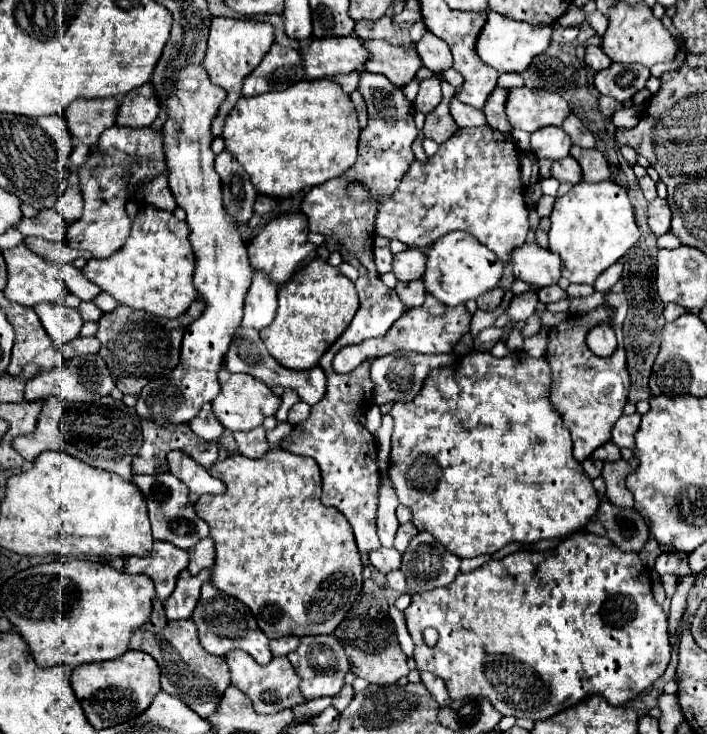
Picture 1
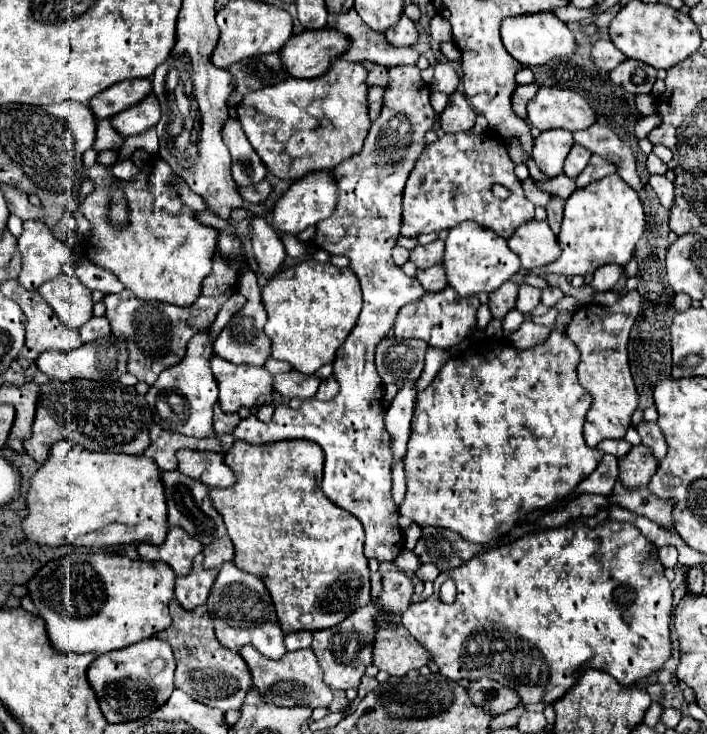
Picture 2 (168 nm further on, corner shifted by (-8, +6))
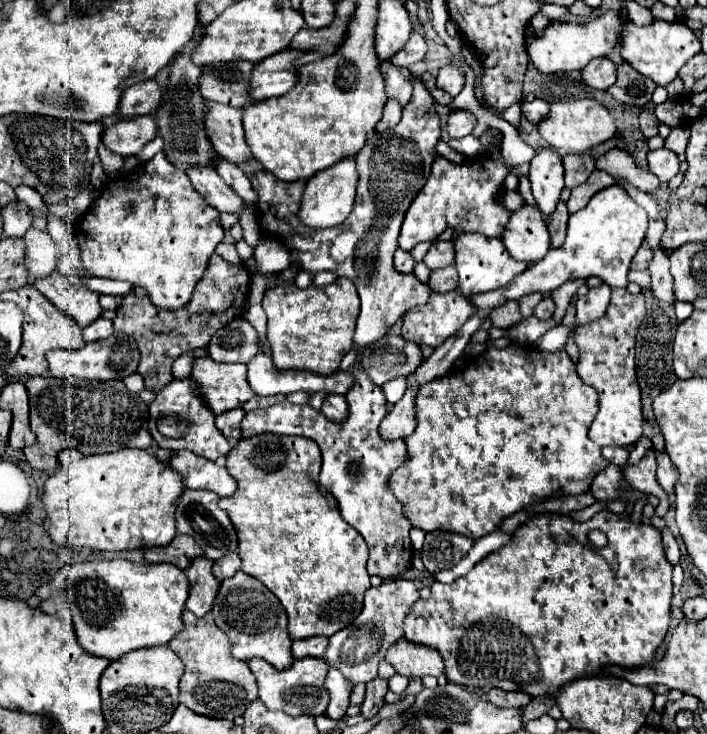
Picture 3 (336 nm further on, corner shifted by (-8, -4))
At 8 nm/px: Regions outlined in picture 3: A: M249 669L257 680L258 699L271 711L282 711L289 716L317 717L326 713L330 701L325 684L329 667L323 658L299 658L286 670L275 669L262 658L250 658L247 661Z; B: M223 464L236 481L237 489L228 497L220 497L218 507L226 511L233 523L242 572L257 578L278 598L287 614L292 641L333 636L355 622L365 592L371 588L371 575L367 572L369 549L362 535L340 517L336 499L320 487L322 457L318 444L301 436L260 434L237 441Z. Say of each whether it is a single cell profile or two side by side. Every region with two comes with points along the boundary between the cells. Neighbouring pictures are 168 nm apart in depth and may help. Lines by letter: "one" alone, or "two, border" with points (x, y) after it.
A: one
B: one

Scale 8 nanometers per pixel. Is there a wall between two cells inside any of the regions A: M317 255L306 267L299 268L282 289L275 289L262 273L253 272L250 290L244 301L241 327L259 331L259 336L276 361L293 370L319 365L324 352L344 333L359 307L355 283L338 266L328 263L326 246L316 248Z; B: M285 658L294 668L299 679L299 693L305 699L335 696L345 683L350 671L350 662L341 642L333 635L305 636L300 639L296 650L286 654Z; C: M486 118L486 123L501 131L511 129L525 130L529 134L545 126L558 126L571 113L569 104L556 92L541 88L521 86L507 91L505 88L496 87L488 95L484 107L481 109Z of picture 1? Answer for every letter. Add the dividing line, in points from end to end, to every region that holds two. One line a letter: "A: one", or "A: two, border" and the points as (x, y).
A: two, border (277, 289), (277, 306), (274, 311), (274, 317), (264, 329), (259, 331)
B: one
C: two, border (507, 91), (504, 112), (510, 127)

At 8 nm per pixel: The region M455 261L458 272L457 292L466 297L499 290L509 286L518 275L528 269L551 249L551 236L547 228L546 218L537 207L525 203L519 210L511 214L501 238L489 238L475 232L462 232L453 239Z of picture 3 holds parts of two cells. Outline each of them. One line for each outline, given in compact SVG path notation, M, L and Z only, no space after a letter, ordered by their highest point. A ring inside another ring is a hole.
M527 203L511 214L501 239L510 257L528 265L542 260L551 249L546 218Z
M462 232L453 239L455 261L454 267L458 272L457 292L466 297L499 290L509 286L518 275L528 269L528 264L510 257L501 238L489 238L475 232Z

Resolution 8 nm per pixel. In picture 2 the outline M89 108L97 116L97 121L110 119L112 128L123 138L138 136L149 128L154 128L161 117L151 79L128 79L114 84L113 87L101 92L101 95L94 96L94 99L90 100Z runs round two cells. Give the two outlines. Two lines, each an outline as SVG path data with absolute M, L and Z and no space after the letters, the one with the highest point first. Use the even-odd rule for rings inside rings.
M128 79L106 88L101 95L94 96L94 99L90 100L89 108L97 116L97 121L111 119L115 113L133 108L151 93L153 93L151 79Z
M151 93L141 102L135 104L133 108L115 113L115 116L111 117L110 123L120 136L128 138L129 136L138 136L149 128L154 128L160 121L160 117L158 99Z

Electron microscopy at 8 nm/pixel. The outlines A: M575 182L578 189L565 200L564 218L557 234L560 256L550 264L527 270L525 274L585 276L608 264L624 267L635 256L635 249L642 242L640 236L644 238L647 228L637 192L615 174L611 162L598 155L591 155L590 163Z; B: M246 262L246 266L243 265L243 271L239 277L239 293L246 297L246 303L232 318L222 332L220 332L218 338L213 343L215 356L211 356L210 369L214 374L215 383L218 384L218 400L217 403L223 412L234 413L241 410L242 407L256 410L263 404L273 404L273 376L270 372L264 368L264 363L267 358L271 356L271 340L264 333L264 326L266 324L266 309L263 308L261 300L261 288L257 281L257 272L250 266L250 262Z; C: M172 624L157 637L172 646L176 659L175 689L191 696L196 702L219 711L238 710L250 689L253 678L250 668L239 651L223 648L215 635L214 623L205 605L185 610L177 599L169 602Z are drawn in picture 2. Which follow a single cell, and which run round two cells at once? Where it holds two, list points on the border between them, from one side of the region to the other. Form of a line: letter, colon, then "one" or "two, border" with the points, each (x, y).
A: two, border (614, 173), (609, 173), (578, 189)
B: two, border (215, 355), (235, 363), (246, 362), (263, 366)
C: one

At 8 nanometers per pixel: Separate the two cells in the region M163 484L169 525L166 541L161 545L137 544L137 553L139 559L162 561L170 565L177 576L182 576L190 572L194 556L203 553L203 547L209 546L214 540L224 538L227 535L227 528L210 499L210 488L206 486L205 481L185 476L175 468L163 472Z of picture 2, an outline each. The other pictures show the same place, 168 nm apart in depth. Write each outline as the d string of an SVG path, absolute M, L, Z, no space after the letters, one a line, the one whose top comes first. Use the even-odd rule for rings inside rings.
M175 468L163 472L163 484L169 527L179 527L186 530L186 533L202 543L203 547L209 546L214 540L219 540L227 535L225 521L214 507L209 495L210 488L206 486L205 481L185 476Z
M169 527L166 541L161 545L140 543L137 546L139 559L162 561L170 565L177 576L189 573L194 556L203 553L202 543L179 527Z

